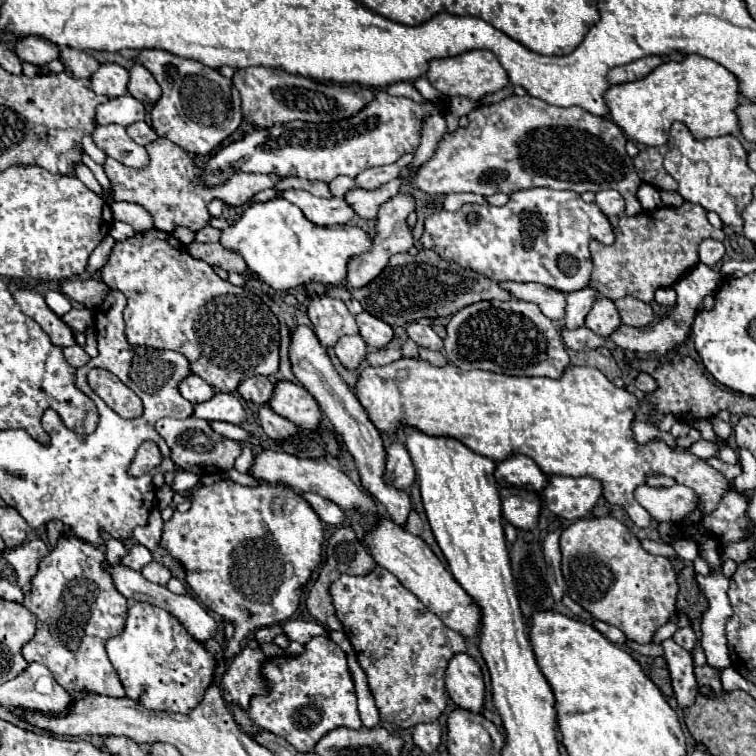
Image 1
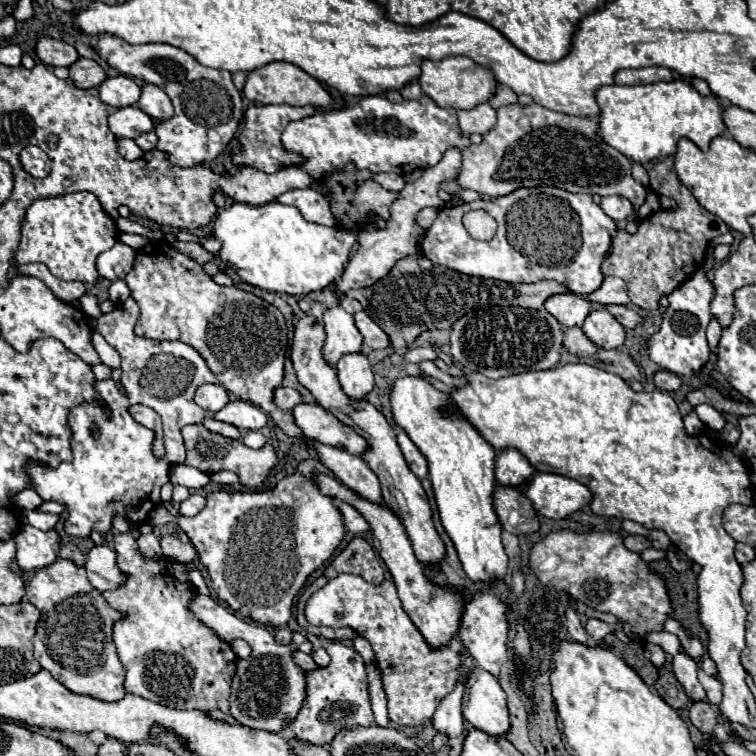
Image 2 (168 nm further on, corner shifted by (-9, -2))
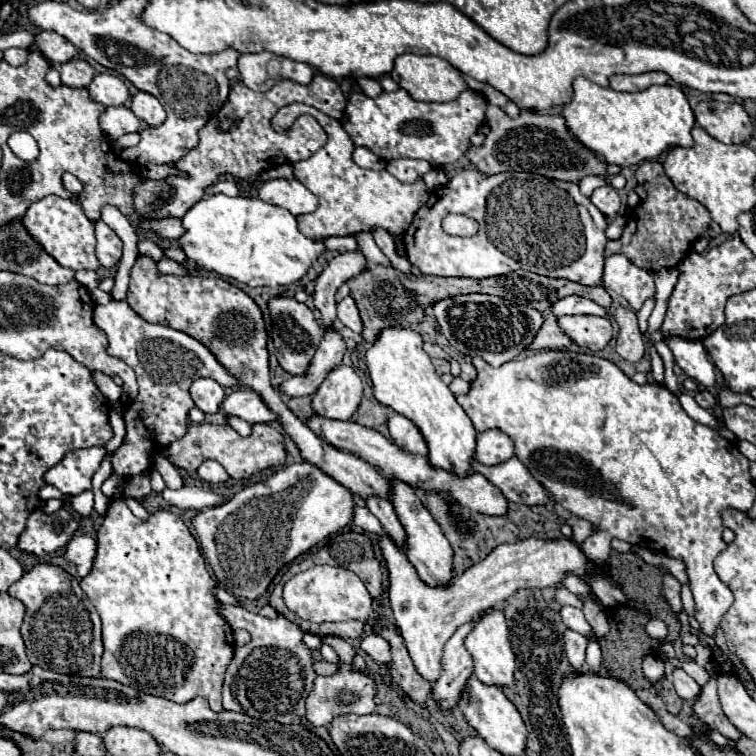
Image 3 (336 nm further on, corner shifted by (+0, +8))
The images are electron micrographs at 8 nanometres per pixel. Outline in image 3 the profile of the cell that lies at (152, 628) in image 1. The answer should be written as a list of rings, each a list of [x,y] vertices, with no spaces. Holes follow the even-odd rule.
[[[113,501],[109,507],[109,513],[99,529],[97,535],[97,557],[93,561],[93,569],[87,577],[83,577],[79,581],[81,589],[85,591],[85,595],[91,599],[91,603],[97,607],[101,621],[103,621],[103,659],[101,659],[101,677],[103,679],[113,679],[119,681],[123,685],[129,685],[133,689],[137,689],[139,693],[149,693],[149,695],[159,695],[165,697],[169,701],[175,703],[187,703],[195,697],[205,697],[211,705],[211,709],[215,713],[221,713],[221,687],[223,687],[223,679],[225,679],[225,671],[233,659],[233,649],[235,649],[235,641],[233,641],[233,629],[231,625],[225,621],[225,617],[219,613],[219,601],[215,597],[215,579],[209,575],[205,559],[199,551],[199,543],[195,541],[195,537],[191,535],[191,531],[187,529],[187,525],[183,523],[181,517],[177,517],[171,511],[157,511],[153,515],[149,515],[147,521],[141,521],[139,517],[135,517],[129,507],[123,501]]]

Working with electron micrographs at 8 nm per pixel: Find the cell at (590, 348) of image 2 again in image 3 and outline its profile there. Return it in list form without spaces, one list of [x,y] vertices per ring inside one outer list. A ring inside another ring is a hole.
[[[547,313],[541,329],[527,349],[567,349],[571,347],[571,343],[573,341],[559,329],[557,317],[553,313]]]

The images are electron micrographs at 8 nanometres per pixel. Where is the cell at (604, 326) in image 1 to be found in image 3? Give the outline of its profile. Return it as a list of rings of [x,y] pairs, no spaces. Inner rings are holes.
[[[571,315],[557,319],[563,333],[583,349],[601,351],[611,341],[611,321],[605,317],[591,315]]]

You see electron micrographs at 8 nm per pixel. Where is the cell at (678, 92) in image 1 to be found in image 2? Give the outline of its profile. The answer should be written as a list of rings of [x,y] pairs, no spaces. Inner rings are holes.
[[[686,79],[648,85],[608,85],[600,87],[596,101],[602,109],[600,137],[642,165],[674,155],[680,137],[688,137],[702,151],[708,151],[710,141],[726,133],[720,99],[716,95],[700,95]]]

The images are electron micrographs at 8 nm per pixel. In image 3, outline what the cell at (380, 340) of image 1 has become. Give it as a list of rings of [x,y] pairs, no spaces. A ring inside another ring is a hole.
[[[345,297],[337,303],[337,319],[349,327],[351,331],[355,333],[361,333],[361,317],[359,317],[359,311],[357,311],[357,305],[353,301],[353,297]]]

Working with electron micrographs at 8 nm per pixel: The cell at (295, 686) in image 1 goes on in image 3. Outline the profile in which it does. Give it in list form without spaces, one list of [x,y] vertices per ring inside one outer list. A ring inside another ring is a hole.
[[[325,637],[325,643],[329,643],[341,657],[341,671],[331,675],[331,677],[317,677],[315,679],[315,687],[311,697],[307,697],[307,719],[311,725],[321,727],[321,725],[329,725],[335,717],[339,715],[347,715],[347,713],[355,713],[355,715],[369,715],[375,713],[377,705],[375,705],[375,697],[377,697],[377,685],[371,677],[355,673],[353,665],[351,665],[351,657],[355,655],[355,649],[349,645],[349,641],[341,639],[341,637]]]

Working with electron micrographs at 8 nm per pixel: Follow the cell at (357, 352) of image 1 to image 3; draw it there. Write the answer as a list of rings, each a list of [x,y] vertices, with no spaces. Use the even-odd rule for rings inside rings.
[[[339,365],[325,377],[311,399],[311,407],[319,417],[349,421],[357,411],[361,397],[363,385],[359,375],[351,367]]]

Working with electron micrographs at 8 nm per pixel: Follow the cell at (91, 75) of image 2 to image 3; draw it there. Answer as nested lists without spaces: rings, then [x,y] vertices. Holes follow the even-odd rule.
[[[71,59],[71,61],[63,63],[59,73],[61,73],[61,83],[67,87],[75,87],[75,89],[87,87],[95,75],[93,67],[83,59]]]

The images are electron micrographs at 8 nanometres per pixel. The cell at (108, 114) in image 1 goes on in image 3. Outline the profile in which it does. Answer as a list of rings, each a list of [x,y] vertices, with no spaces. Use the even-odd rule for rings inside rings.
[[[107,107],[99,117],[99,125],[109,139],[119,139],[125,133],[135,133],[141,129],[141,121],[127,107]]]

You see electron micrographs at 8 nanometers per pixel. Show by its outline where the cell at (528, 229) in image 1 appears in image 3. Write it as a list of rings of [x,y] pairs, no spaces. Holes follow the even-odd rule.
[[[463,169],[463,171],[459,171],[445,187],[433,189],[433,191],[431,191],[431,197],[429,197],[429,201],[427,201],[427,205],[423,205],[423,209],[419,209],[419,213],[415,215],[415,221],[413,221],[415,231],[413,231],[413,235],[411,235],[411,231],[409,231],[409,235],[403,235],[407,259],[409,259],[411,265],[415,265],[415,267],[421,271],[421,275],[483,279],[483,277],[497,277],[497,275],[505,275],[505,273],[511,273],[511,271],[517,271],[517,269],[525,269],[525,271],[537,273],[537,275],[555,277],[555,279],[569,279],[569,281],[575,281],[575,283],[581,283],[581,285],[597,287],[597,285],[601,285],[601,277],[603,277],[605,243],[607,243],[607,239],[603,239],[601,233],[595,229],[595,223],[593,223],[591,213],[587,211],[585,205],[581,205],[581,201],[577,201],[577,197],[583,197],[583,195],[579,193],[577,183],[569,183],[569,181],[547,179],[547,177],[543,177],[543,175],[525,173],[525,171],[507,171],[507,173],[497,173],[497,175],[483,175],[483,173],[479,173],[477,169]],[[449,213],[461,213],[461,215],[467,215],[467,217],[475,217],[477,223],[479,223],[477,235],[473,235],[473,237],[451,237],[451,235],[445,235],[443,229],[441,229],[441,221],[443,221],[443,217],[449,215]]]

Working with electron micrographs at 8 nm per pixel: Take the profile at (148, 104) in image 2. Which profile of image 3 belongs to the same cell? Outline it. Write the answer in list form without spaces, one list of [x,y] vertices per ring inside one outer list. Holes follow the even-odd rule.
[[[137,93],[133,97],[133,105],[131,111],[149,127],[159,127],[165,121],[165,109],[163,105],[151,97],[149,93]]]

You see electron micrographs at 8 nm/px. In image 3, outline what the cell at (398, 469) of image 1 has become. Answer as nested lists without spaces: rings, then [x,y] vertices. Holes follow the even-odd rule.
[[[393,415],[389,421],[389,433],[393,437],[393,441],[401,447],[401,449],[407,449],[409,453],[419,453],[419,455],[427,455],[427,443],[425,443],[425,437],[421,435],[419,427],[403,417],[403,415]]]

